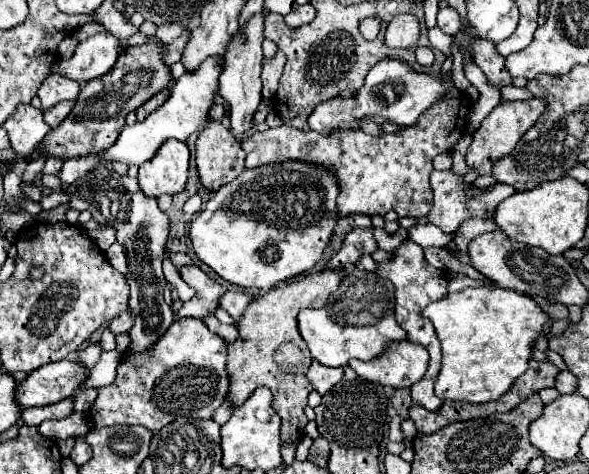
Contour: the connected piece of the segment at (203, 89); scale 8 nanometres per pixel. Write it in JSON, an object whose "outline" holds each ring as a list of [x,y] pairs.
{"outline":[[[217,56],[207,58],[197,70],[185,72],[175,82],[175,88],[171,88],[171,96],[163,106],[159,106],[155,112],[151,112],[143,122],[135,122],[133,126],[125,126],[123,132],[119,134],[117,142],[111,148],[107,148],[99,154],[87,154],[87,156],[63,160],[63,166],[57,174],[59,182],[61,182],[61,190],[69,192],[71,184],[75,184],[79,178],[91,174],[93,170],[97,170],[101,164],[123,162],[127,166],[131,166],[131,164],[141,166],[155,156],[155,152],[159,150],[159,146],[165,140],[177,138],[181,142],[185,142],[193,132],[201,130],[209,122],[209,110],[215,104],[215,98],[219,96],[219,76],[221,74],[223,74],[223,58],[217,58]]]}

